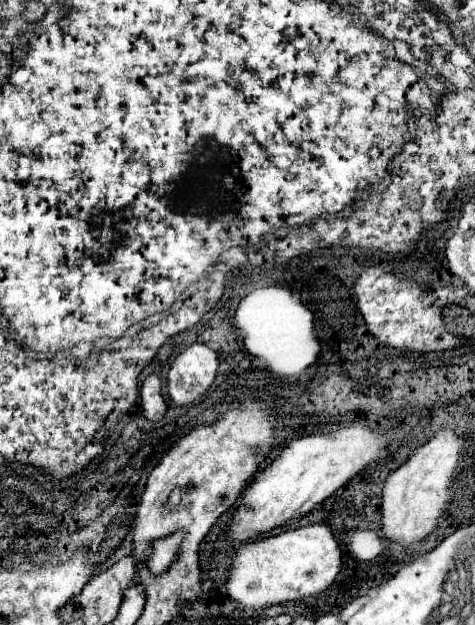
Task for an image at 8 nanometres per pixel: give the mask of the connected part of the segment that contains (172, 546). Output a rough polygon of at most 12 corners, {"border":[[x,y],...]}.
{"border":[[182,533],[154,541],[148,569],[158,575],[176,559]]}

